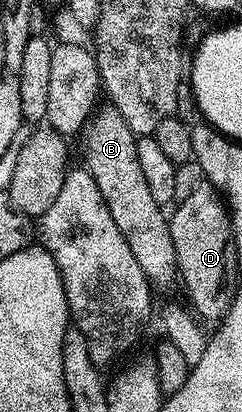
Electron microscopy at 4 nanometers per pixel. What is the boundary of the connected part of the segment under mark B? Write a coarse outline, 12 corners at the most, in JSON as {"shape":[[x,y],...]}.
{"shape":[[112,103],[83,129],[83,163],[149,285],[177,279],[169,217]]}

